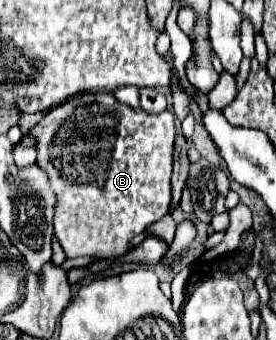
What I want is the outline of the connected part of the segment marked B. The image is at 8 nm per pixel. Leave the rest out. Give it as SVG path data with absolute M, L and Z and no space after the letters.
M84 93L78 95L74 99L70 99L68 103L48 111L44 115L44 119L28 133L28 137L22 141L22 145L30 145L36 141L38 147L38 165L42 169L48 171L52 187L58 195L58 207L56 207L56 215L54 215L54 229L56 229L56 237L62 245L62 249L66 251L66 257L84 257L84 255L96 255L98 259L108 259L108 257L120 257L126 251L130 251L128 243L132 237L140 235L150 223L158 221L160 217L164 217L166 213L170 213L170 177L172 177L172 149L174 149L174 137L176 137L176 127L174 127L174 115L170 111L162 111L158 115L150 115L142 109L134 111L134 107L126 107L124 103L118 103L118 99L112 93Z

